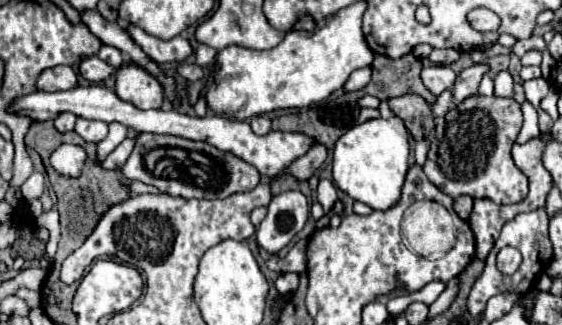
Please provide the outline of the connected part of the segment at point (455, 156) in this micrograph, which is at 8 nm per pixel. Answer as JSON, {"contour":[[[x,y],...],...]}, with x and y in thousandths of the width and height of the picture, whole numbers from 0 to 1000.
{"contour":[[[843,289],[797,338],[790,363],[790,425],[772,455],[776,511],[765,511],[765,468],[754,505],[754,535],[762,554],[804,609],[872,609],[886,628],[929,622],[940,597],[940,560],[907,480],[907,455],[929,394],[925,320],[915,302]]]}

